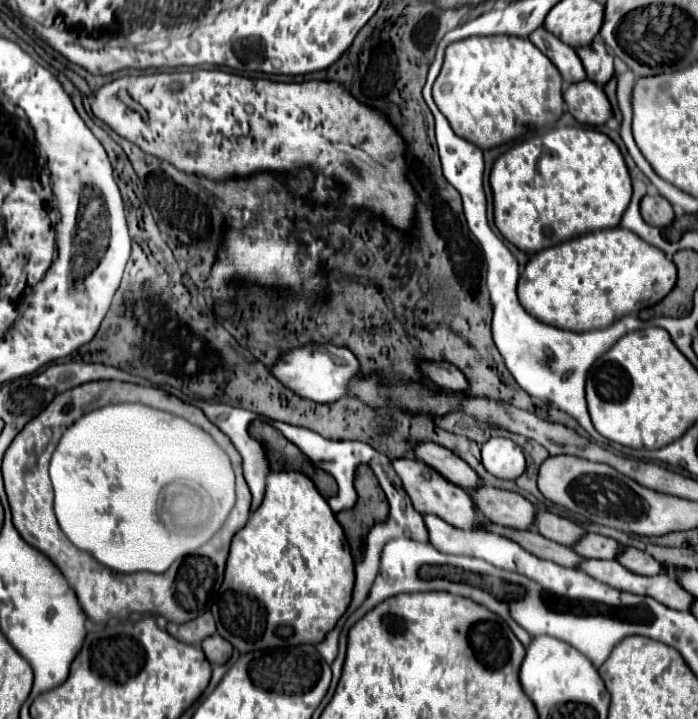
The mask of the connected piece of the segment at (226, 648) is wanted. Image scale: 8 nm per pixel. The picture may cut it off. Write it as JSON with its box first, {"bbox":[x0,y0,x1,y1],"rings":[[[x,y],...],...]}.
{"bbox":[202,634,232,666],"rings":[[[214,634],[214,636],[208,636],[206,640],[202,640],[202,650],[208,658],[208,662],[212,666],[216,664],[224,664],[228,662],[228,658],[232,656],[232,644],[226,642],[222,636]]]}

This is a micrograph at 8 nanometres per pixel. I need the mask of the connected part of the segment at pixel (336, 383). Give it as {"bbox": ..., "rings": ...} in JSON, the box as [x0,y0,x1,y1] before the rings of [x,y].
{"bbox":[272,344,360,404],"rings":[[[310,344],[282,356],[278,364],[272,366],[272,374],[298,396],[318,404],[332,404],[348,396],[350,382],[360,378],[360,364],[348,348],[338,348],[332,344]]]}

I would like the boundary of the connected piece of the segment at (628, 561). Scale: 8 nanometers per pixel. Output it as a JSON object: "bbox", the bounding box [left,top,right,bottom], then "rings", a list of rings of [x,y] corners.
{"bbox":[618,548,662,576],"rings":[[[624,548],[624,552],[618,556],[618,562],[622,562],[628,570],[642,574],[642,576],[656,576],[662,574],[662,564],[656,562],[650,554],[636,550],[636,548]]]}

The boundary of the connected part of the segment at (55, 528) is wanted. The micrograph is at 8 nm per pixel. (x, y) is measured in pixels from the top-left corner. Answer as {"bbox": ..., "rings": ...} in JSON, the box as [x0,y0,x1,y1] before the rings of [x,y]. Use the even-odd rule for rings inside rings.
{"bbox":[2,380,252,624],"rings":[[[116,380],[86,382],[82,386],[76,386],[72,390],[58,394],[50,402],[50,406],[46,406],[34,420],[30,420],[18,432],[18,436],[12,440],[12,444],[8,446],[8,450],[4,454],[2,474],[4,474],[6,496],[8,496],[10,510],[12,510],[14,528],[30,546],[34,546],[36,550],[46,554],[66,578],[70,578],[70,580],[76,578],[76,582],[68,582],[68,584],[76,592],[84,614],[94,622],[106,622],[110,618],[126,618],[132,612],[152,612],[152,614],[158,612],[168,622],[182,624],[182,622],[194,620],[198,614],[208,610],[210,602],[212,602],[212,594],[214,594],[214,584],[216,584],[216,588],[222,584],[222,574],[224,574],[230,540],[232,540],[234,532],[238,532],[246,524],[248,514],[250,514],[250,500],[252,500],[250,490],[242,478],[240,454],[232,446],[230,438],[224,432],[220,432],[202,414],[200,408],[186,404],[180,398],[166,394],[160,388],[140,386],[140,384],[130,384],[130,382],[116,382]],[[118,402],[142,402],[146,406],[154,406],[154,408],[160,408],[160,410],[166,410],[166,412],[172,412],[172,414],[178,414],[178,416],[190,420],[192,424],[200,426],[204,432],[208,432],[216,440],[216,444],[230,456],[232,468],[236,472],[236,504],[234,504],[226,524],[206,546],[202,546],[198,552],[194,552],[190,556],[176,560],[164,574],[152,574],[152,572],[118,574],[118,572],[108,570],[98,560],[94,560],[90,554],[78,550],[64,536],[64,532],[60,530],[60,526],[56,522],[54,510],[52,510],[54,494],[52,494],[52,484],[48,478],[48,462],[50,462],[50,456],[52,456],[60,436],[64,434],[64,430],[70,424],[74,424],[78,418],[82,418],[90,410],[102,408],[108,404],[118,404]]]}

